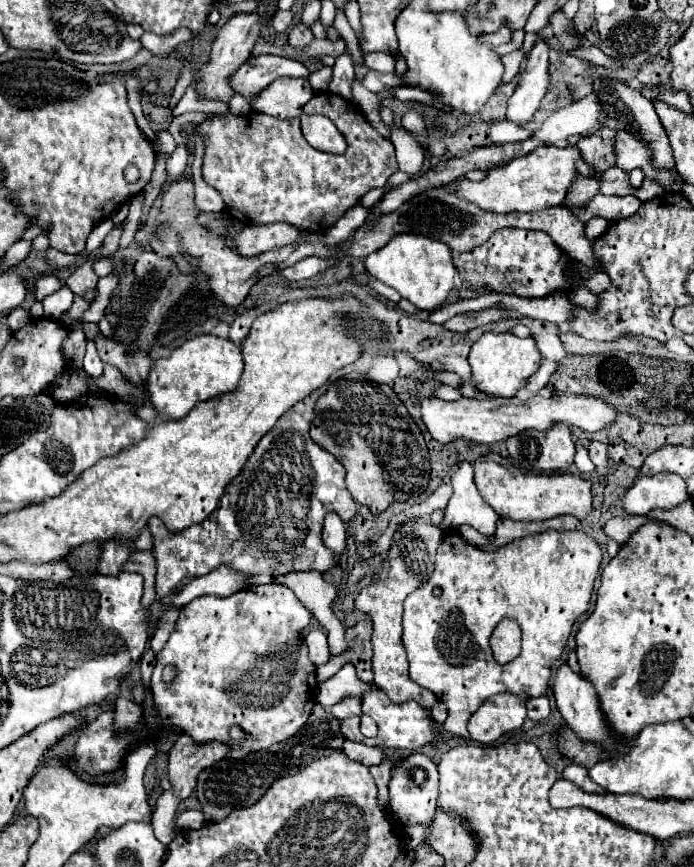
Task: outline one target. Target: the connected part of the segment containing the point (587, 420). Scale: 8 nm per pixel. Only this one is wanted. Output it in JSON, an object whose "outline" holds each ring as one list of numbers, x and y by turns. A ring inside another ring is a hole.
{"outline":[[553,394,549,398,531,396,527,400,489,400,489,398,459,398,455,402,443,402,435,396,421,400,421,418,429,434,439,444,449,444,453,440,469,440,493,444,503,438,511,438,521,430,549,430,555,422,565,422,567,426,579,426,587,432,597,432,609,426,617,416,617,410,601,398,577,396,577,394]]}

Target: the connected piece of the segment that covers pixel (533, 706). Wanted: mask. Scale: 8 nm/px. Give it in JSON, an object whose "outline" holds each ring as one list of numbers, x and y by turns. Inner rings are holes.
{"outline":[[539,696,539,698,529,698,527,700,527,710,529,710,529,718,539,722,545,720,549,716,549,700,547,696]]}

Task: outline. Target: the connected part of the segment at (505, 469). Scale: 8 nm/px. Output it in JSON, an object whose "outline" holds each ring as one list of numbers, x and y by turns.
{"outline":[[487,456,473,464,475,468,475,484,479,494,487,500,487,504,499,514,499,518,507,518,513,522,535,522,549,520,555,516,571,514,579,520,585,520,591,512,591,480,585,480,575,474,537,474,527,476,521,474,513,466,505,466,501,456]]}

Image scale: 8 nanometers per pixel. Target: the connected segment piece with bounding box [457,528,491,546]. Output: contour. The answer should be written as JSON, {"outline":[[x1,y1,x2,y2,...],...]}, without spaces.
{"outline":[[457,528,457,532,467,540,467,542,471,542,471,544,475,544,475,546,479,546,479,544,487,544,487,542,491,542,491,538,485,538,485,536,481,536,477,530,473,530,473,528]]}

